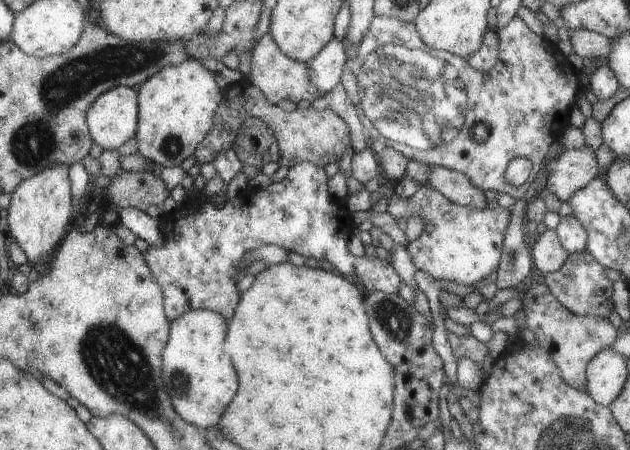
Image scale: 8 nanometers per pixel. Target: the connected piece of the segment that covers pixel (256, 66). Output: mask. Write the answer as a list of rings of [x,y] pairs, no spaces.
[[[266,32],[266,34],[253,45],[251,52],[249,72],[242,80],[250,84],[250,86],[258,88],[258,90],[262,92],[262,96],[265,97],[265,100],[270,104],[276,105],[279,100],[284,99],[292,101],[293,103],[298,103],[300,100],[311,102],[322,96],[322,92],[318,92],[313,85],[310,85],[308,65],[290,60],[288,56],[285,56],[285,54],[278,49],[276,42],[273,41],[269,32]]]

